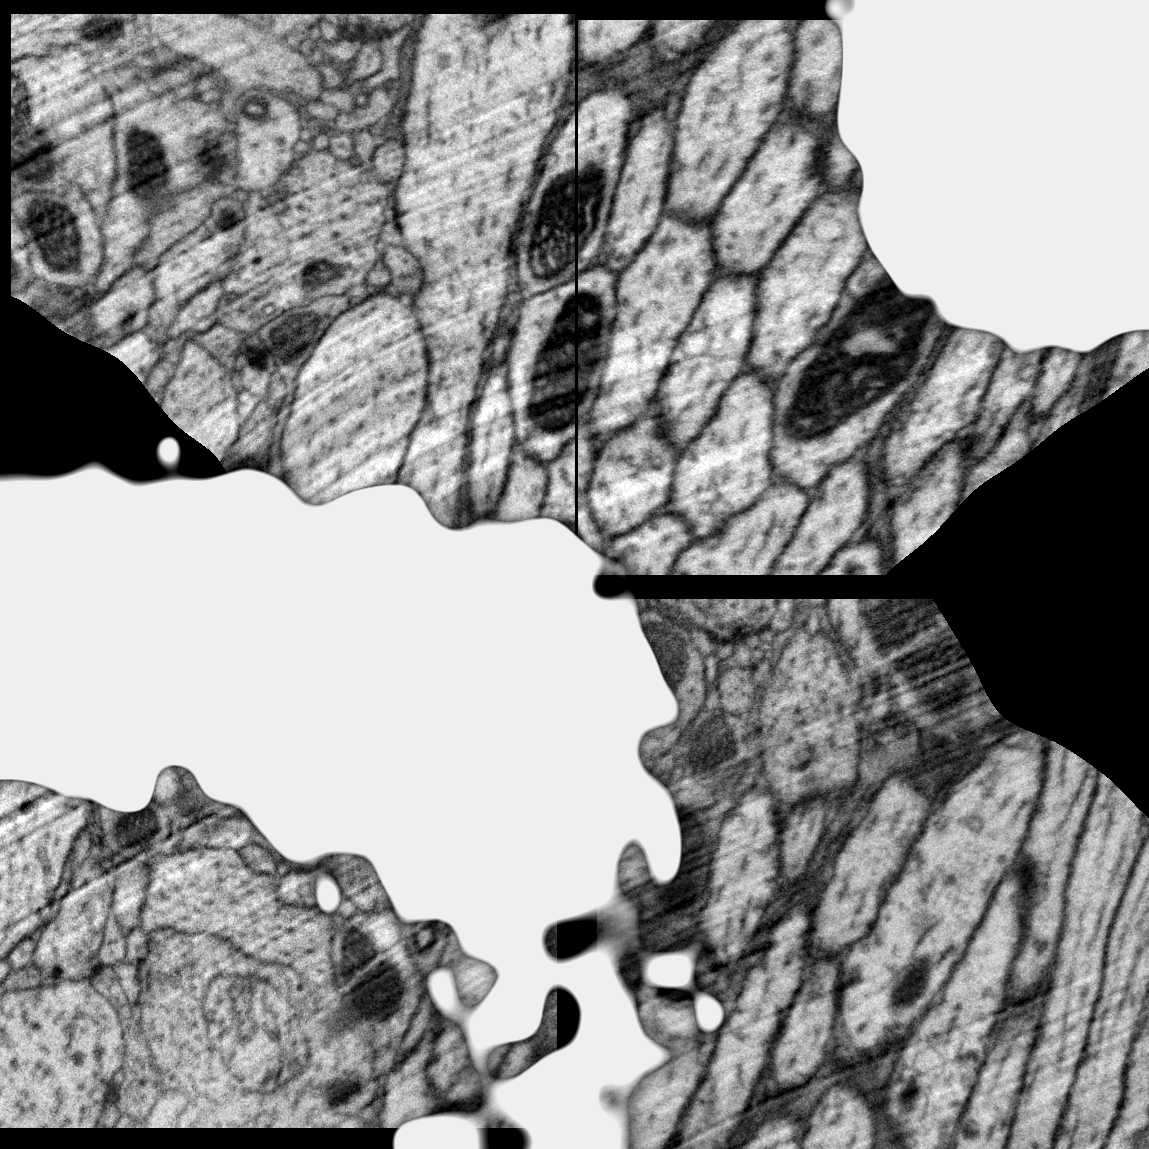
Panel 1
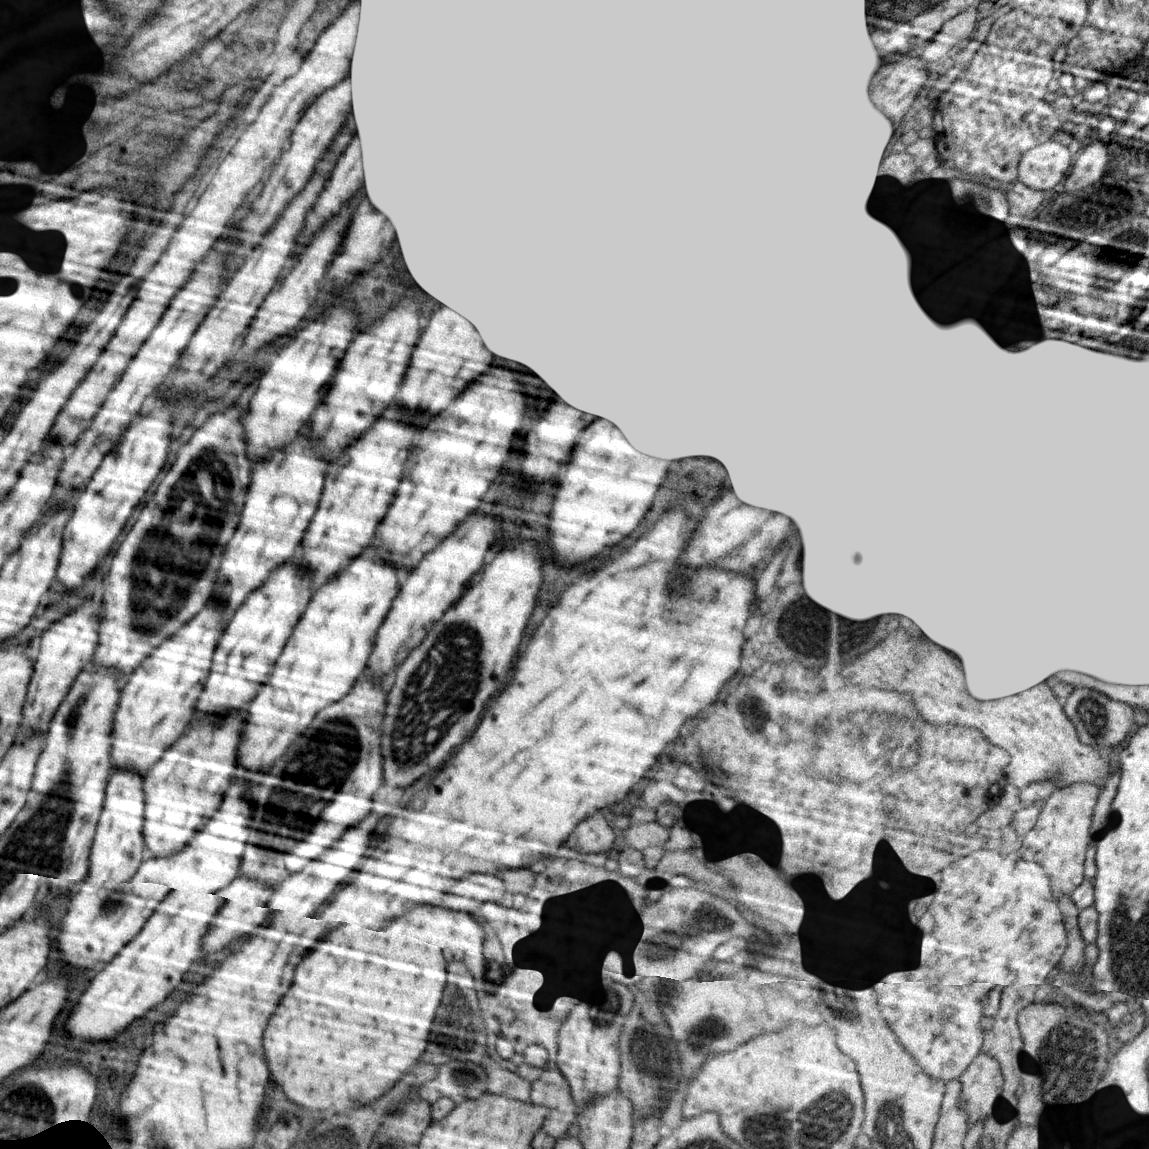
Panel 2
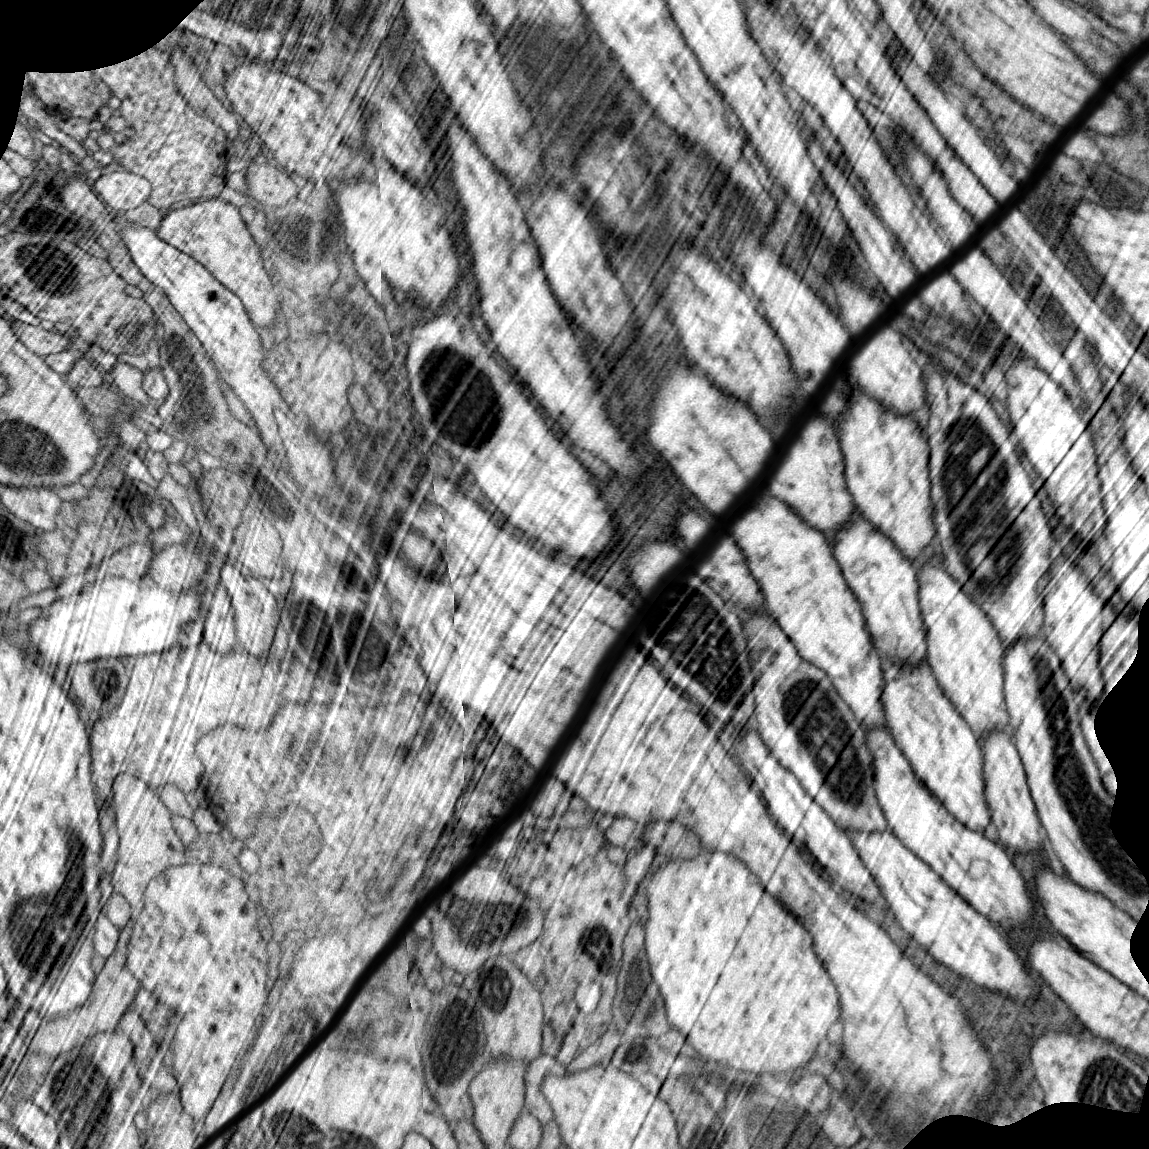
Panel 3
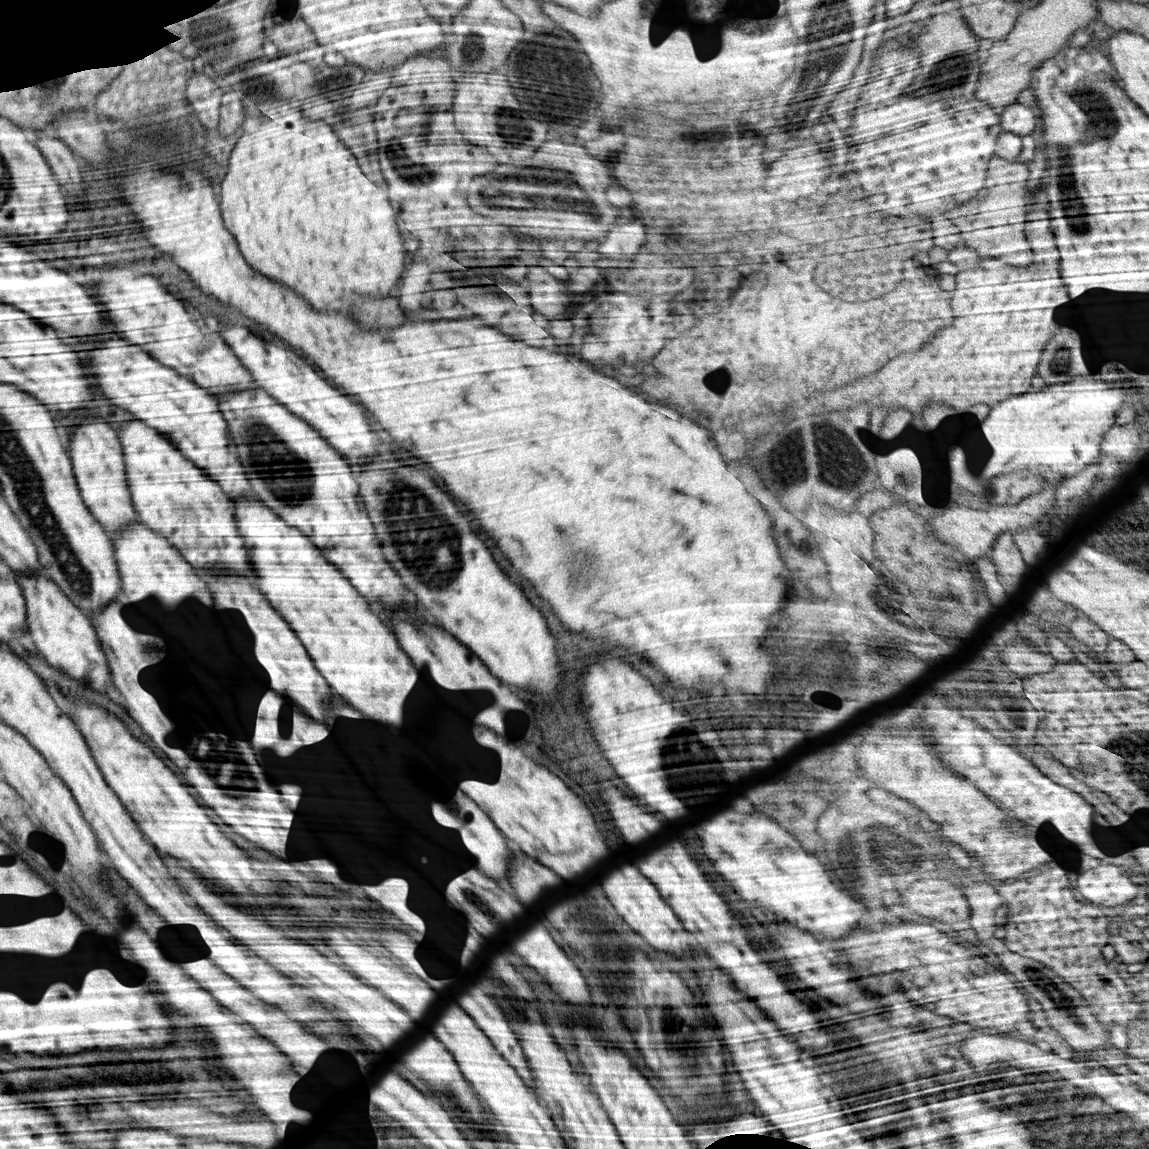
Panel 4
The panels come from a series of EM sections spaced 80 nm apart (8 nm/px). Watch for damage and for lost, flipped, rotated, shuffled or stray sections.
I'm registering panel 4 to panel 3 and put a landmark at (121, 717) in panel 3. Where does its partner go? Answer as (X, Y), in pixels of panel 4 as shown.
(1041, 325)

